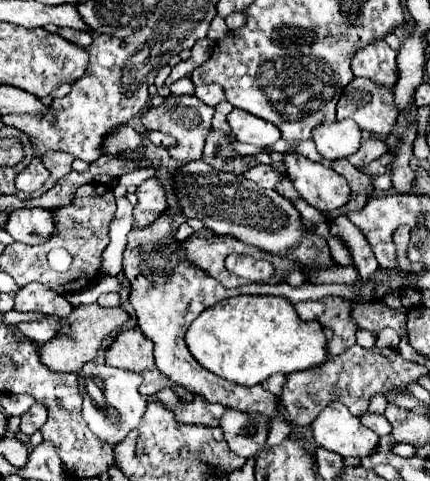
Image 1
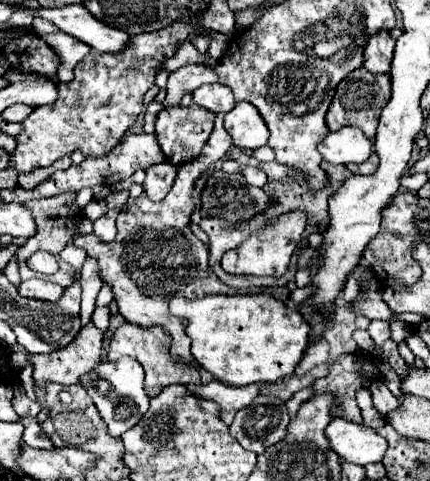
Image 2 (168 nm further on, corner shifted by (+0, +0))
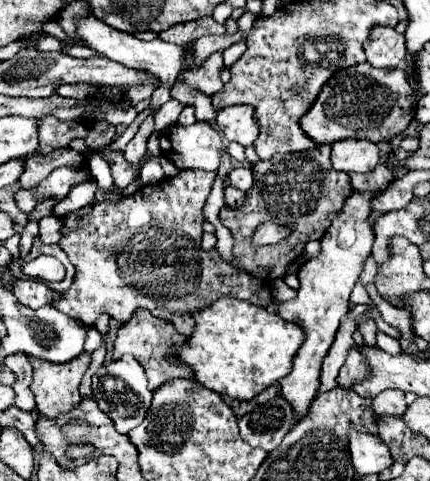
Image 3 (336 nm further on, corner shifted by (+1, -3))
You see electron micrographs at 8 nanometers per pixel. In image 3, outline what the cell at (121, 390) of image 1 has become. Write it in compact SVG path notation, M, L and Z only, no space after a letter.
M123 356L119 360L105 362L93 374L91 390L93 390L93 398L99 404L99 408L113 420L117 432L121 432L121 434L127 434L145 418L145 414L151 406L151 398L153 398L151 390L147 388L147 376L145 376L141 364L133 356Z

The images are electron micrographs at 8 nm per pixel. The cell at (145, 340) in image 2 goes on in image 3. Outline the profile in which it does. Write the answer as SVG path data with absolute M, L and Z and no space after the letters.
M139 310L135 312L135 316L125 322L119 330L117 330L117 338L115 338L115 350L113 350L113 358L121 358L123 354L131 354L139 360L139 364L145 368L145 374L147 374L147 380L149 380L149 388L151 392L155 392L159 386L163 386L165 382L169 380L175 380L175 378L191 378L193 380L193 370L179 362L171 362L167 358L173 356L173 348L175 346L183 346L185 344L185 336L179 336L179 332L175 332L175 328L167 322L163 322L161 318L153 316L151 312L147 310Z

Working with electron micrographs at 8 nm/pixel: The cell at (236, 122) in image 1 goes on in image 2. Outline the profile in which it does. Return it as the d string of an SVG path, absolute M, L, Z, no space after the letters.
M248 101L236 103L236 107L224 115L224 129L230 133L236 147L250 151L266 145L270 137L258 109Z

